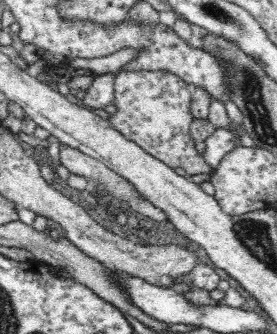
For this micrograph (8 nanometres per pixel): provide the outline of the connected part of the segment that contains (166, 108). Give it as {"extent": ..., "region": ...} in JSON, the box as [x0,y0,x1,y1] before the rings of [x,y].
{"extent":[106,71,213,176],"region":[[[121,71],[114,78],[114,94],[112,104],[116,111],[110,113],[106,119],[115,131],[123,138],[137,144],[141,150],[151,157],[167,164],[171,169],[183,169],[189,176],[210,175],[213,172],[203,153],[196,148],[196,140],[191,138],[190,125],[193,119],[191,114],[191,87],[181,81],[176,75],[166,71]]]}

